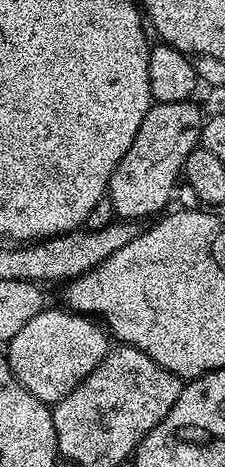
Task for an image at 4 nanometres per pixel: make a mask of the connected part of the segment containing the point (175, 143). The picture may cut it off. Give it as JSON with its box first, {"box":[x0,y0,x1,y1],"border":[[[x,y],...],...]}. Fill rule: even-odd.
{"box":[107,99,204,220],"border":[[[182,99],[172,103],[155,103],[147,110],[141,129],[137,129],[137,137],[133,137],[133,145],[129,145],[125,157],[121,157],[107,186],[107,195],[120,220],[150,220],[164,210],[162,207],[170,199],[172,202],[177,191],[175,182],[180,182],[185,161],[189,153],[200,146],[204,122],[204,109],[195,101]]]}

